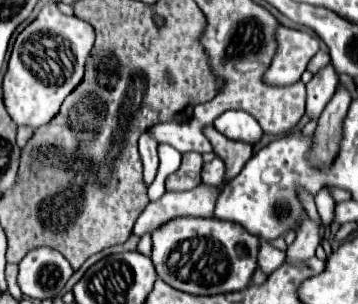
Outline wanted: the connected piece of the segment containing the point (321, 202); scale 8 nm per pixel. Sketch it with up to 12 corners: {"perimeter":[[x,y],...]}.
{"perimeter":[[326,189],[316,195],[316,207],[324,225],[332,223],[334,199]]}

